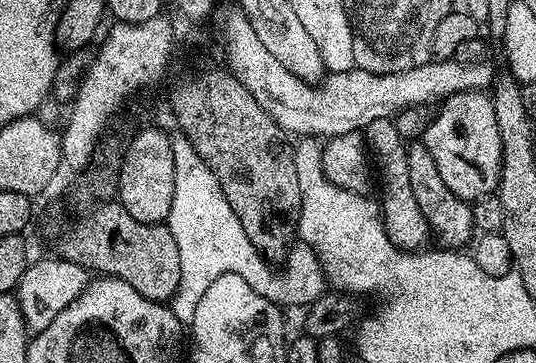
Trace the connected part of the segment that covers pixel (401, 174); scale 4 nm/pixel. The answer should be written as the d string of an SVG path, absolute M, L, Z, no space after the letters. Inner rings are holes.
M390 118L383 120L373 120L371 124L365 126L363 137L366 149L374 169L379 172L379 182L381 184L381 218L384 220L384 230L388 238L402 250L410 252L422 249L426 240L430 239L431 231L423 219L423 214L419 210L419 204L415 201L414 193L411 192L411 180L407 175L407 144L399 136Z

